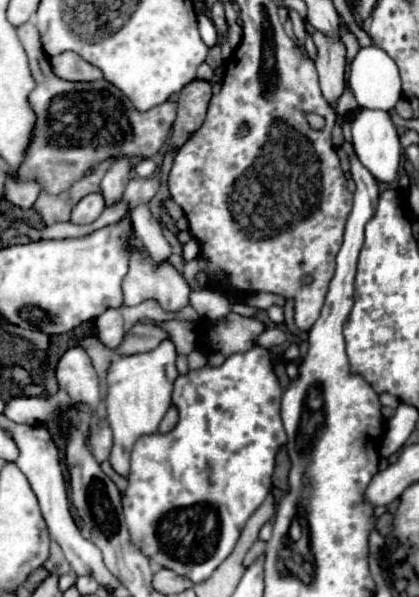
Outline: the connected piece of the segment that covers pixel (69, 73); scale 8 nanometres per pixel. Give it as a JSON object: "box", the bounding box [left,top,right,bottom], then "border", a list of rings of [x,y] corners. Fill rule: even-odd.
{"box":[50,51,102,81],"border":[[[64,51],[62,55],[50,57],[52,71],[66,81],[96,81],[102,79],[102,71],[90,63],[86,63],[80,55],[72,51]]]}

